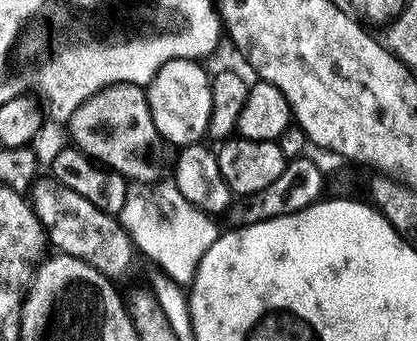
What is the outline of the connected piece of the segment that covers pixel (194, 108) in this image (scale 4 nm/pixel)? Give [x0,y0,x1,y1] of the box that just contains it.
[147,57,211,147]

